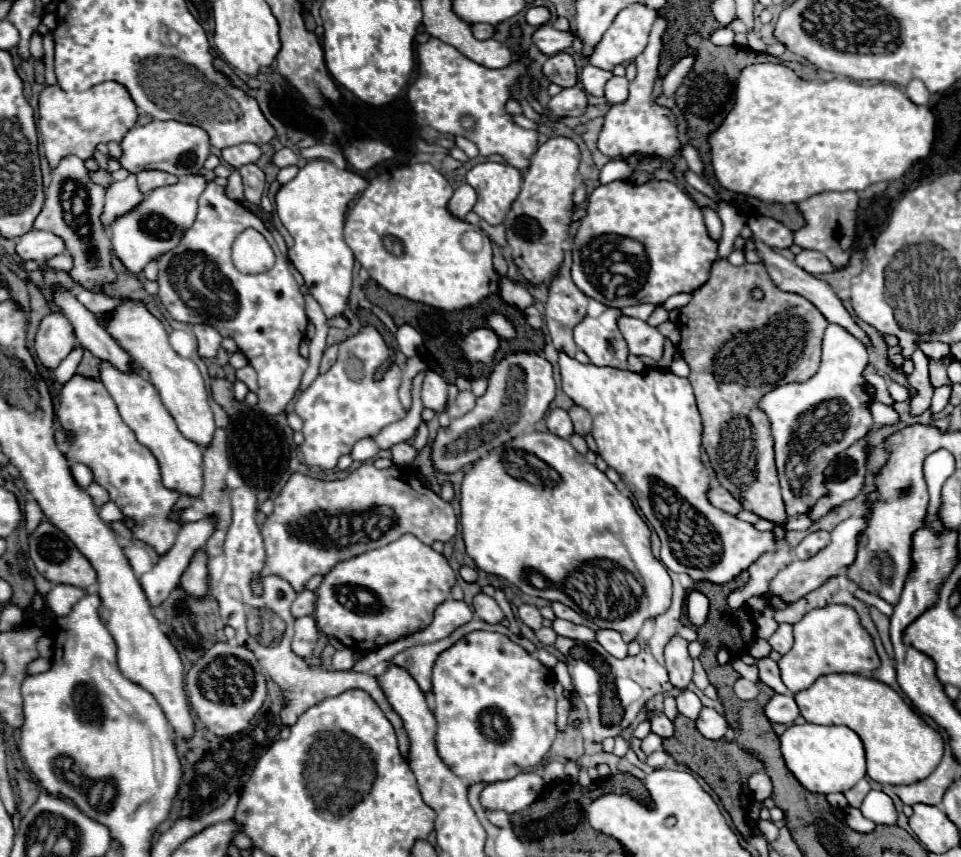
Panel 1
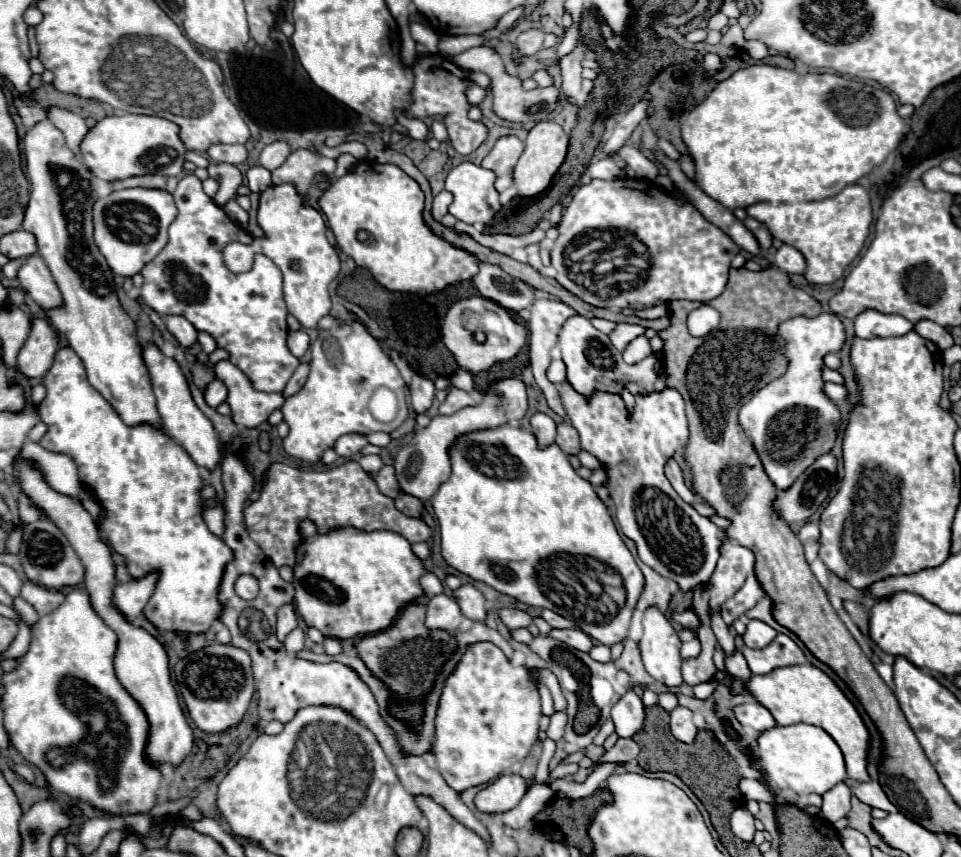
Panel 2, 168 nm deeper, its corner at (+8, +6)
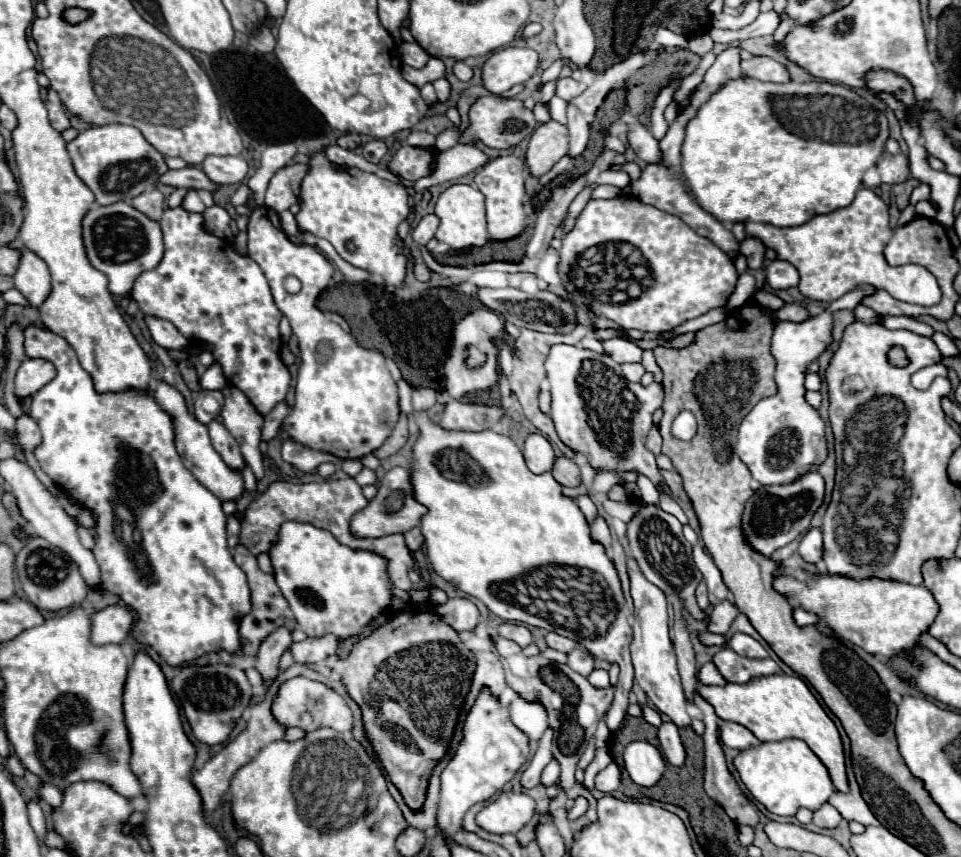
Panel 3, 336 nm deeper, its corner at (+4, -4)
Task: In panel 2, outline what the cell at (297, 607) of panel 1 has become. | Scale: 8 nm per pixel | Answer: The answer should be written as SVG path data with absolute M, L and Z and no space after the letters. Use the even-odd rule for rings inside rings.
M284 604L280 610L278 610L278 638L284 640L288 632L292 632L294 628L298 626L298 614L294 610L294 604Z

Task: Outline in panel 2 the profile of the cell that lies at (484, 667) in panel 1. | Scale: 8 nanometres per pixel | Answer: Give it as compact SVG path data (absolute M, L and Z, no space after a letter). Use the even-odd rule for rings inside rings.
M492 642L470 644L452 674L446 678L436 712L436 740L432 750L438 758L442 778L456 792L464 792L466 788L488 784L500 774L510 772L510 766L524 760L530 754L532 746L538 742L540 718L540 694L536 684L532 682L530 670L526 666L514 666Z

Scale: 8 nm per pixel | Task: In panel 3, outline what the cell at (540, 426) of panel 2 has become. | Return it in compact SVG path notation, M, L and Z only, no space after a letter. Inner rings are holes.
M530 434L522 446L522 454L532 474L544 474L552 470L554 450L542 434Z

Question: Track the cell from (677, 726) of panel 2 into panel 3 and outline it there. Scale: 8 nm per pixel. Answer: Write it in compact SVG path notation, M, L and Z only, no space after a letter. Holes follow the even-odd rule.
M666 720L658 728L658 740L660 740L660 746L662 746L666 760L672 766L682 766L686 756L684 756L684 746L680 742L680 730L672 722Z

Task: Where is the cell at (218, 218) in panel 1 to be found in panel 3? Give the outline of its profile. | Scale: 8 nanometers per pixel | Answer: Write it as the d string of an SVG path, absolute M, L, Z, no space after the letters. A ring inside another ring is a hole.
M166 208L160 220L164 236L164 256L154 270L142 272L132 286L132 300L138 302L138 308L156 318L170 320L188 342L208 342L212 344L214 360L222 366L224 376L230 386L238 388L248 402L256 408L258 414L266 416L276 404L280 404L290 388L290 372L280 360L280 332L278 322L282 318L276 308L272 294L268 292L268 280L254 260L240 256L232 244L222 238L208 234L202 228L200 214L188 214L182 208Z

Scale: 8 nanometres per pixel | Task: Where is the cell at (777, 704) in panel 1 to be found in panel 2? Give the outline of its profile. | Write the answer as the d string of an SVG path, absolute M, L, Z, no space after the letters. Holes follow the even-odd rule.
M754 700L736 708L736 720L740 724L748 724L748 726L756 728L758 732L764 732L764 730L770 730L770 728L776 726L772 712L766 706L762 706L760 702L754 702Z

